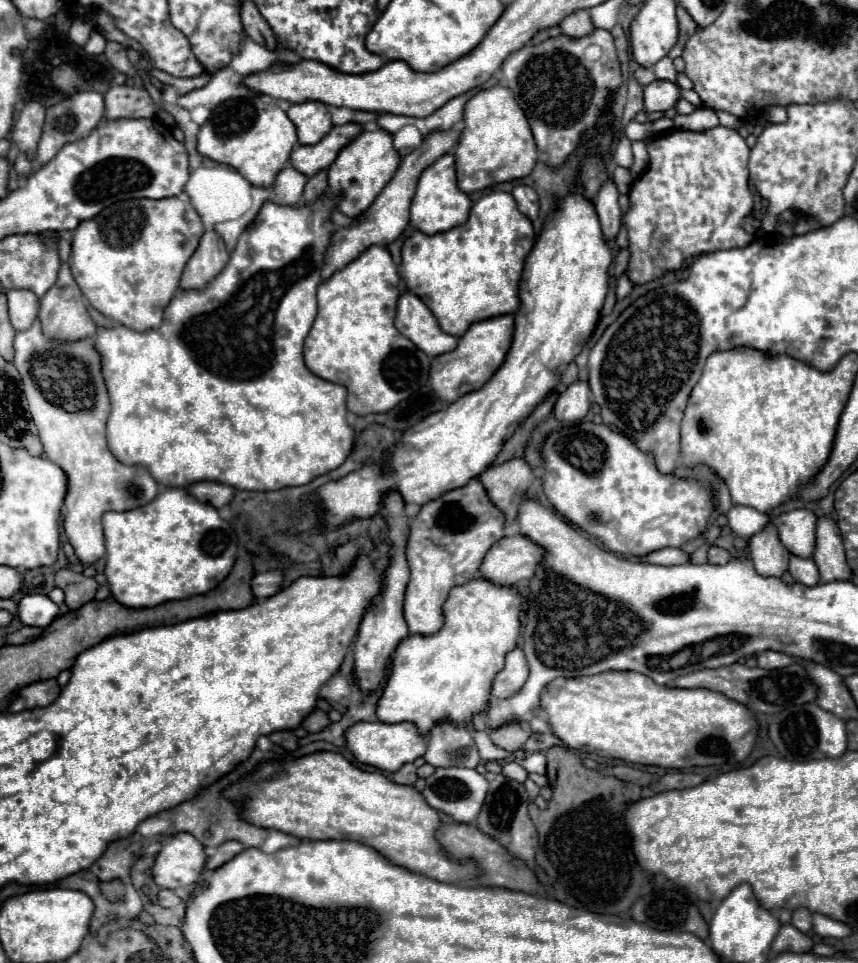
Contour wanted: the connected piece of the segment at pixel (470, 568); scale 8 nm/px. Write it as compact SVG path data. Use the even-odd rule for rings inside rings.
M472 478L466 486L450 490L440 498L422 506L410 524L406 558L410 564L410 582L404 600L404 618L410 634L434 634L442 628L442 604L450 588L476 578L482 556L504 536L504 514L498 510L484 490L480 478Z

